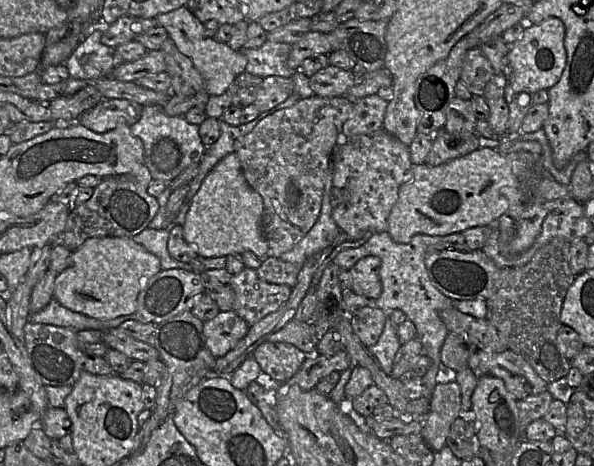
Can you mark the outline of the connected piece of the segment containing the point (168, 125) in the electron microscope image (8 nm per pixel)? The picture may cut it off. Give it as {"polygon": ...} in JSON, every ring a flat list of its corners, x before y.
{"polygon":[[143,106,141,118,130,128,132,134,143,142,144,165,152,179,167,184,189,166,200,164,207,148,200,138,198,125,189,123,185,116,168,116,163,106]]}

